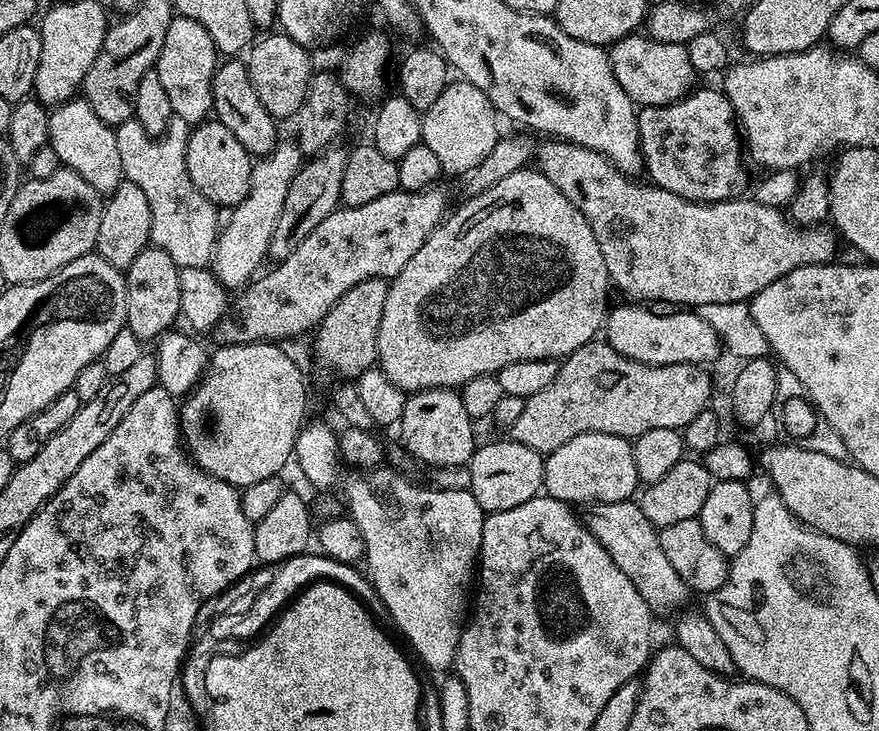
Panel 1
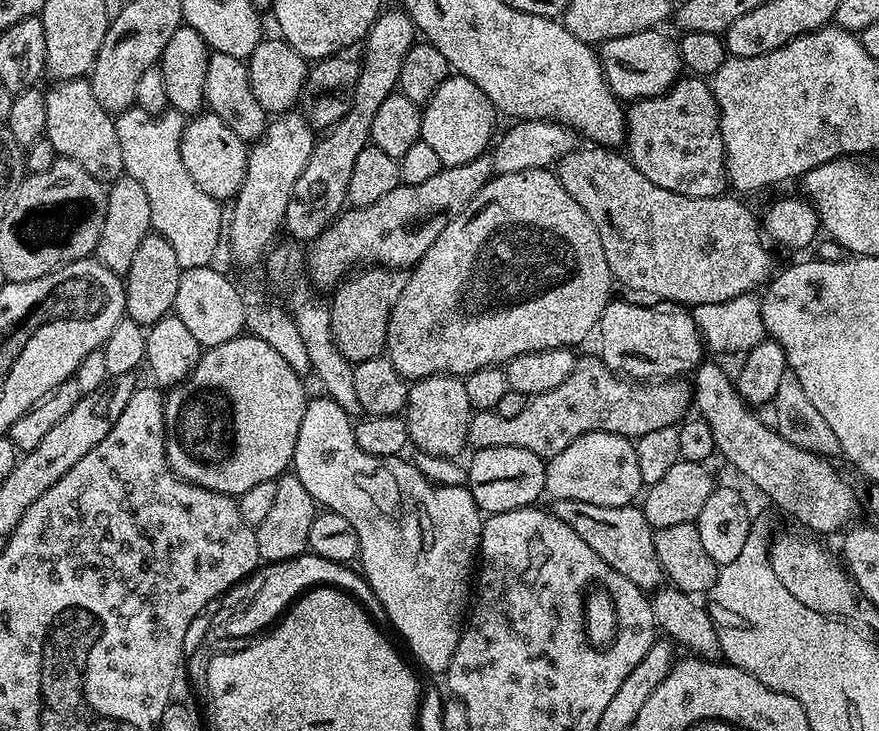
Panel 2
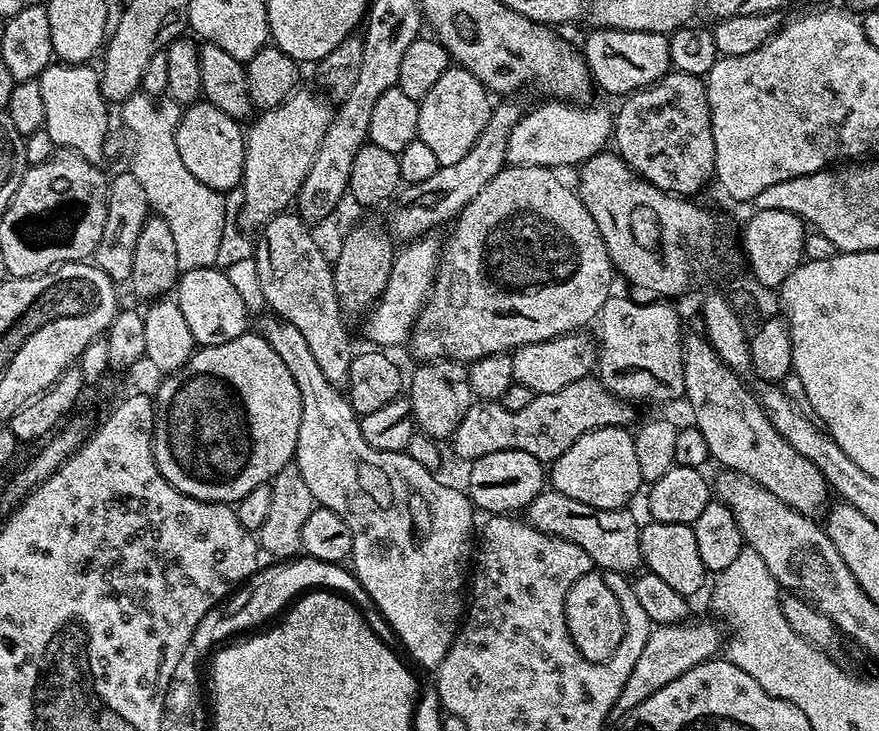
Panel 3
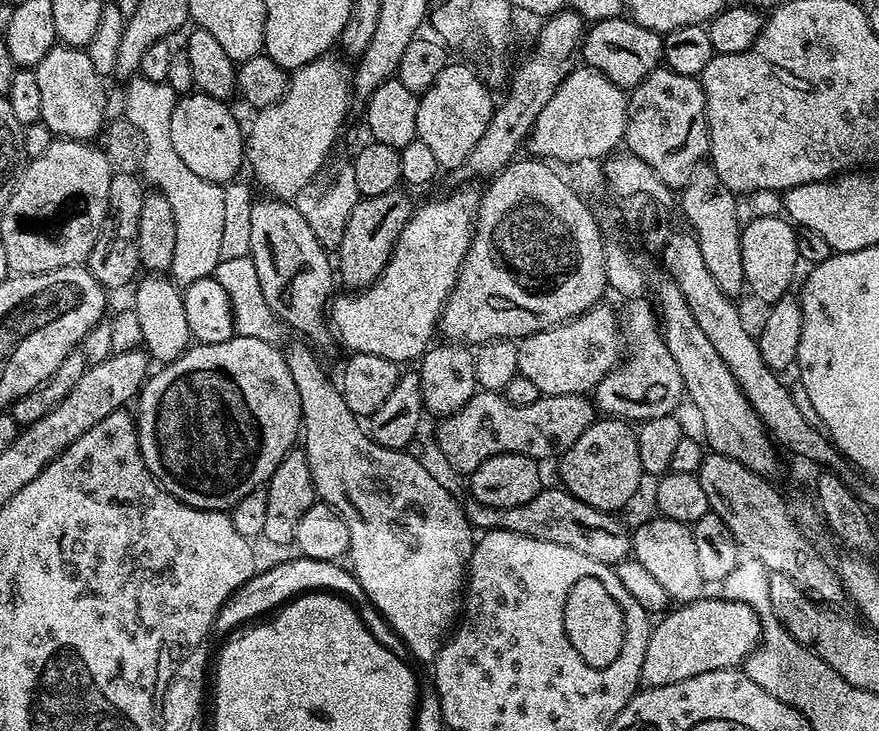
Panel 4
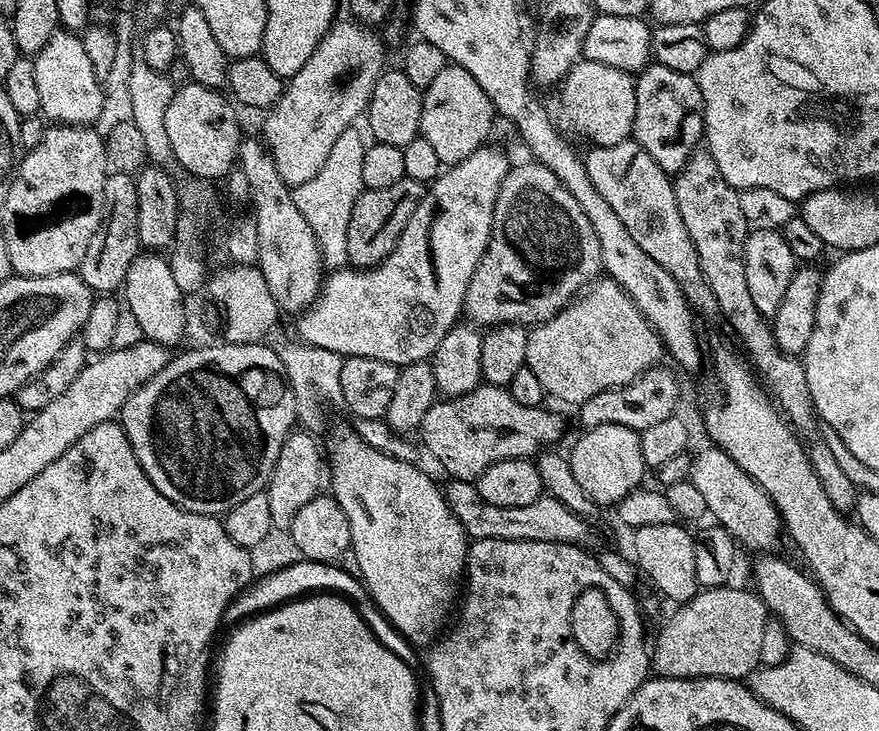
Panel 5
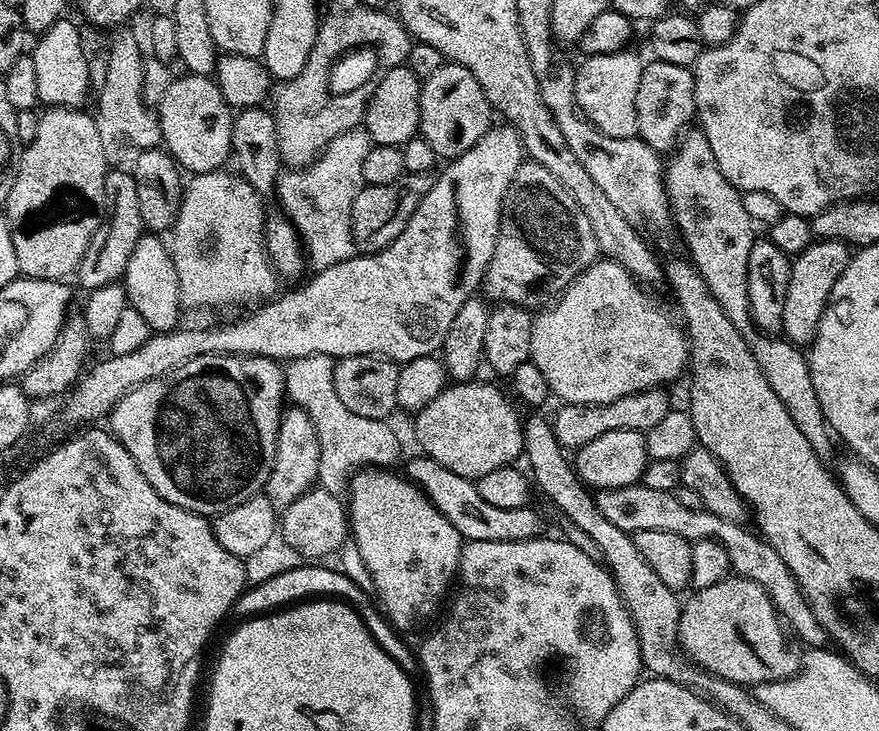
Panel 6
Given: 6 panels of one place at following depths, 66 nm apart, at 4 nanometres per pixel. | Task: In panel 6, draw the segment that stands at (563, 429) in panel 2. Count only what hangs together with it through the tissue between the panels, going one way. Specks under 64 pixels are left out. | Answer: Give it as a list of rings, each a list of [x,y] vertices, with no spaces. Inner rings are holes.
[[[479,379],[449,383],[430,406],[414,416],[419,451],[473,482],[490,470],[515,465],[524,451],[524,421],[521,413],[516,413],[517,405],[494,385],[480,383]]]

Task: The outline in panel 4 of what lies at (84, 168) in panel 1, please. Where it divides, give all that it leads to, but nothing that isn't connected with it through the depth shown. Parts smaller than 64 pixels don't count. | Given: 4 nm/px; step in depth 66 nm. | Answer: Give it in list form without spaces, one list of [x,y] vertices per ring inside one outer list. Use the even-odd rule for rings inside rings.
[[[57,43],[55,48],[35,66],[38,91],[42,98],[39,123],[45,124],[53,137],[66,140],[95,141],[106,124],[106,92],[100,89],[100,76],[96,64],[82,48],[70,48]]]

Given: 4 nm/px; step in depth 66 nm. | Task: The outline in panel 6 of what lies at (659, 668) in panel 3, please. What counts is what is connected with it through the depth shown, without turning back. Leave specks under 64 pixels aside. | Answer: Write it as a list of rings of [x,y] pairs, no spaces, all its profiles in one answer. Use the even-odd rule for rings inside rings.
[[[730,574],[722,582],[714,586],[697,588],[691,594],[693,596],[689,600],[683,601],[676,639],[679,651],[696,667],[714,676],[721,676],[724,680],[745,686],[765,684],[771,680],[785,680],[800,671],[801,653],[799,651],[796,653],[788,645],[781,617],[776,607],[772,605],[766,590],[762,590],[758,582],[750,582],[746,578]]]

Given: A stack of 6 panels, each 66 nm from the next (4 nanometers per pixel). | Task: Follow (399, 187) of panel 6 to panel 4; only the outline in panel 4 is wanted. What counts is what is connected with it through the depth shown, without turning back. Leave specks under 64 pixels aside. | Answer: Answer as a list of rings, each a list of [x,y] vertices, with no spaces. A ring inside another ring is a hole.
[[[404,190],[387,192],[386,194],[374,194],[365,196],[354,206],[354,210],[348,216],[344,227],[344,233],[340,239],[338,255],[338,280],[345,284],[348,290],[363,290],[372,285],[374,281],[384,273],[384,267],[388,265],[388,259],[392,257],[392,251],[396,240],[402,234],[406,222],[412,216],[414,203]]]

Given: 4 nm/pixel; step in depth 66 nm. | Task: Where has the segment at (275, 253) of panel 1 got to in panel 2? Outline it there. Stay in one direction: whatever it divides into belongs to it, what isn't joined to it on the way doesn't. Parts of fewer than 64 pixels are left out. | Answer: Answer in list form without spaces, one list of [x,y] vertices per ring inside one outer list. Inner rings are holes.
[[[396,6],[388,10],[381,11],[362,41],[364,56],[350,110],[317,139],[316,145],[312,147],[310,162],[306,162],[306,170],[302,170],[298,182],[294,182],[294,194],[290,194],[290,202],[286,202],[282,225],[283,231],[293,236],[289,236],[293,241],[317,240],[332,225],[333,220],[345,211],[350,170],[354,170],[358,154],[362,154],[362,150],[370,143],[378,106],[382,106],[386,97],[397,91],[402,74],[402,58],[406,58],[413,44],[417,43],[416,26],[407,12]]]

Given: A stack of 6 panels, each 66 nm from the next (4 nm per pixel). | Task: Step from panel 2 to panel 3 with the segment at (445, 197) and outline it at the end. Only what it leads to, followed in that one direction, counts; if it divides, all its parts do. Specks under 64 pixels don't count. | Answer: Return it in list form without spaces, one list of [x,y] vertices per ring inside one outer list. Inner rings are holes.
[[[504,98],[504,100],[493,107],[486,130],[482,130],[482,134],[478,138],[478,142],[474,142],[474,146],[470,146],[470,154],[466,154],[466,158],[461,158],[458,162],[450,162],[442,164],[438,170],[438,174],[434,174],[430,178],[426,178],[426,182],[409,187],[408,200],[404,200],[392,212],[392,217],[386,220],[386,228],[389,233],[397,241],[411,242],[419,240],[421,236],[435,233],[439,224],[447,225],[449,222],[455,221],[460,215],[460,211],[467,206],[476,195],[478,195],[482,186],[486,186],[486,182],[490,182],[490,178],[494,178],[508,164],[506,158],[506,150],[510,142],[510,132],[514,130],[514,126],[520,120],[522,115],[522,107],[516,101],[516,98]]]

